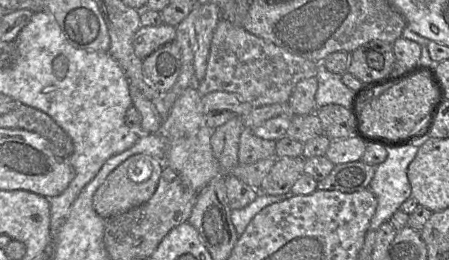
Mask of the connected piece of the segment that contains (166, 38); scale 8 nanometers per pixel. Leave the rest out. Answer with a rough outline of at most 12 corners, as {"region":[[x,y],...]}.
{"region":[[141,26],[133,39],[136,56],[145,59],[174,42],[176,27]]}

